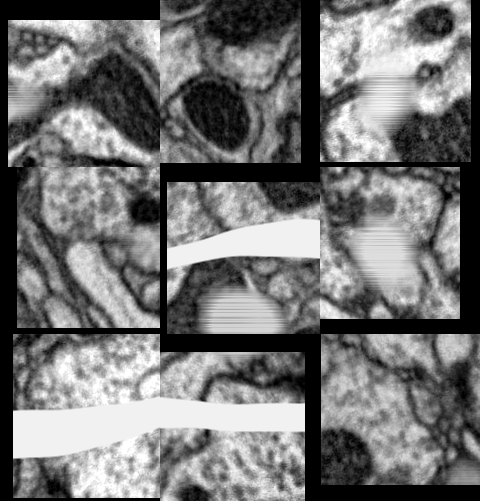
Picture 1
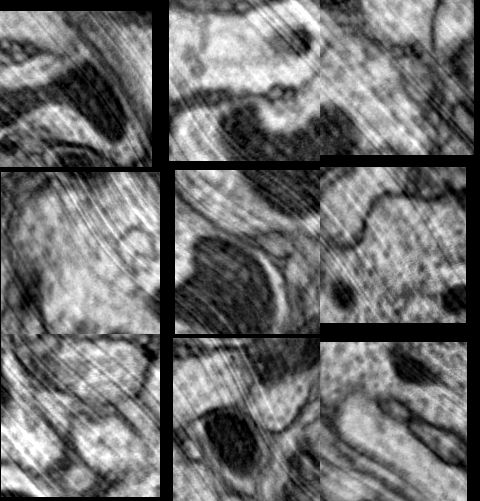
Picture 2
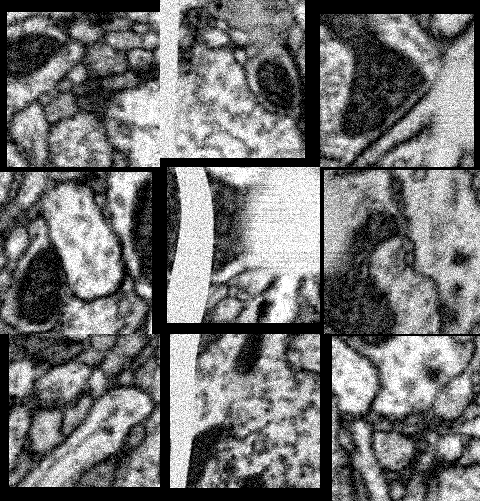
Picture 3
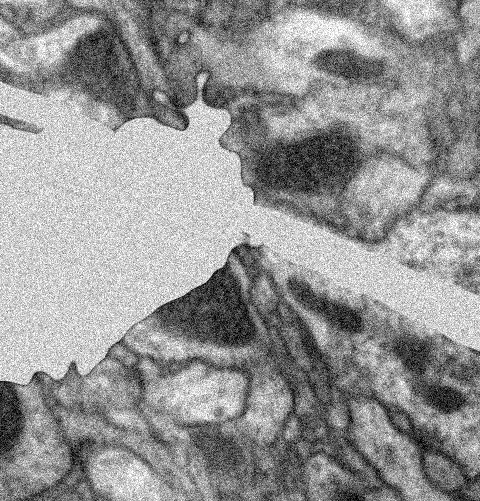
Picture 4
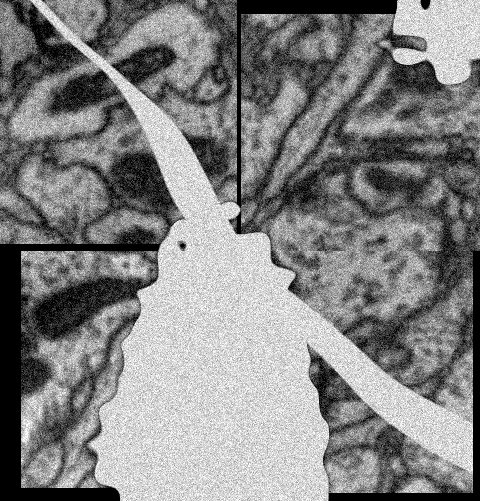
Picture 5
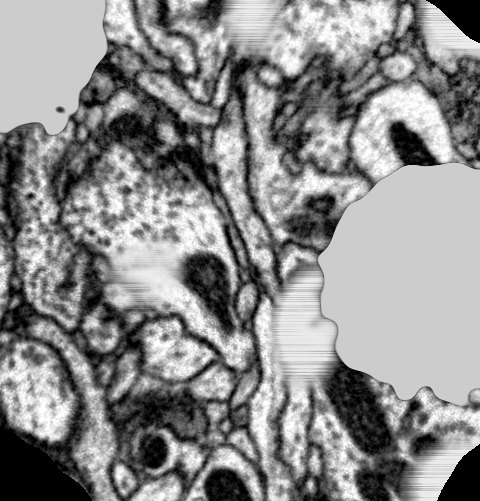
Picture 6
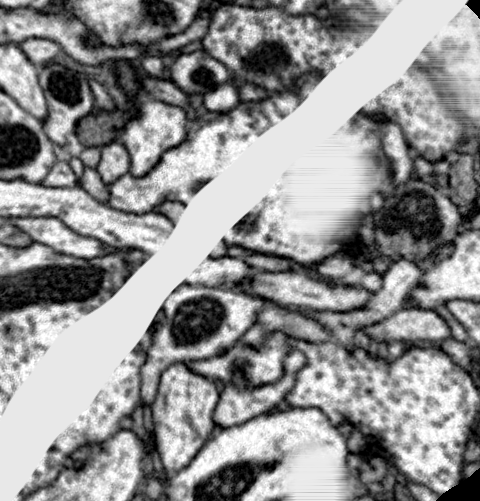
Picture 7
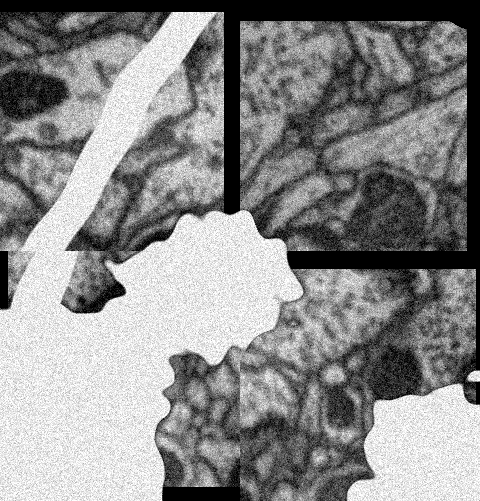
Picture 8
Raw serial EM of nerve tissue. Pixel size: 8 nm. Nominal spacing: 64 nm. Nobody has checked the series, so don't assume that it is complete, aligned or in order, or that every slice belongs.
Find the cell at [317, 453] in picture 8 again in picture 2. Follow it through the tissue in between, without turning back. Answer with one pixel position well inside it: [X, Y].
[192, 449]

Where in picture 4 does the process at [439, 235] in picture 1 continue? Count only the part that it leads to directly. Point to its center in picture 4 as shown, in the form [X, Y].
[201, 395]

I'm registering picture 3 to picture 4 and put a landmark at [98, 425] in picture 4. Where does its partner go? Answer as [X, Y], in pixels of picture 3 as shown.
[37, 153]

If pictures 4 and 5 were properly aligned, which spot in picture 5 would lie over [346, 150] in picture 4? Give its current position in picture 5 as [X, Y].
[116, 169]

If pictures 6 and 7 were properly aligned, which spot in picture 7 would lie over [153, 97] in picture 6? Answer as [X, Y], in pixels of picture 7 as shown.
[436, 242]

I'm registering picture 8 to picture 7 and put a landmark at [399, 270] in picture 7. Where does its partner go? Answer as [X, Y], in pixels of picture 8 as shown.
[350, 183]

